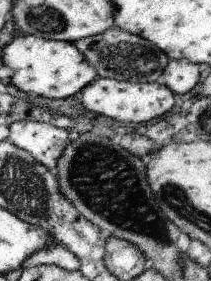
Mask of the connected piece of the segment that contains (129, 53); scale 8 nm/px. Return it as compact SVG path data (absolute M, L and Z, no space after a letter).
M117 27L108 32L102 32L101 35L78 40L74 44L86 56L88 62L94 66L100 78L152 83L159 80L169 62L166 54L160 48L155 47L153 43Z

